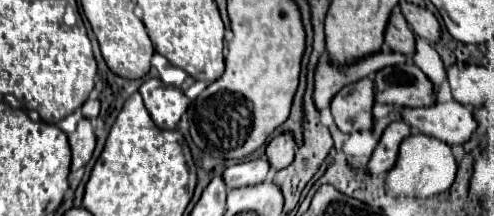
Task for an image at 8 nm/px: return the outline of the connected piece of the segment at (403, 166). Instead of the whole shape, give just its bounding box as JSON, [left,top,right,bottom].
[385,134,457,198]

